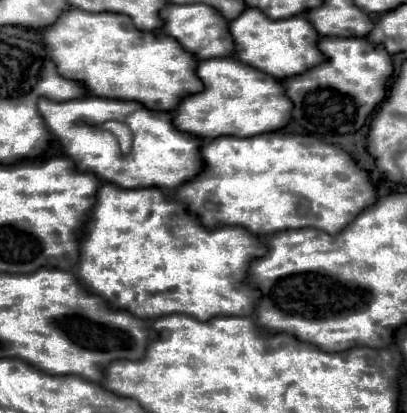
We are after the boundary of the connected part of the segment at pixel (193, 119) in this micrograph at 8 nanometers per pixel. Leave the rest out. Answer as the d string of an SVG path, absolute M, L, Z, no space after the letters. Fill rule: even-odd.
M211 58L201 60L197 66L205 90L185 98L173 110L173 124L187 134L197 134L197 138L217 138L217 136L253 136L261 132L273 132L283 128L291 118L291 100L285 96L285 88L273 76L263 74L235 58Z

